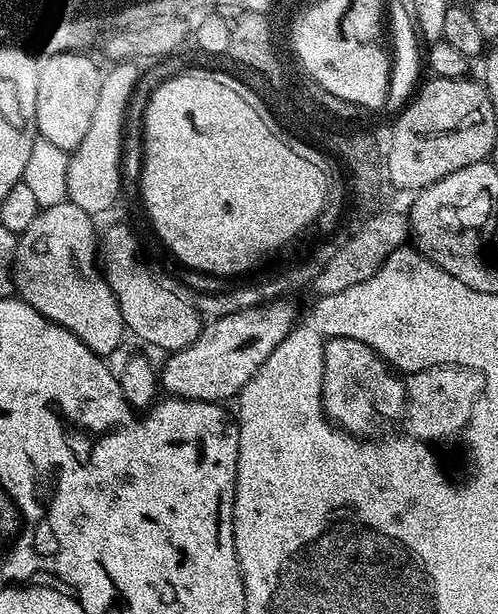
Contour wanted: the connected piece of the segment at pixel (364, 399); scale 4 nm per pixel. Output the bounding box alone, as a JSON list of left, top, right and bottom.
[322,337,406,435]

